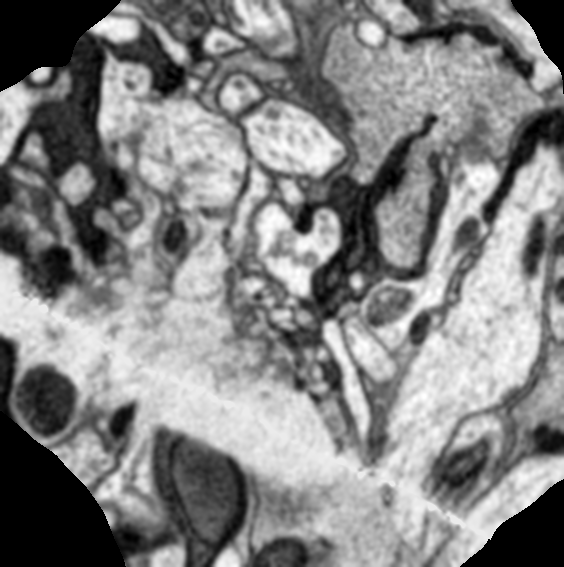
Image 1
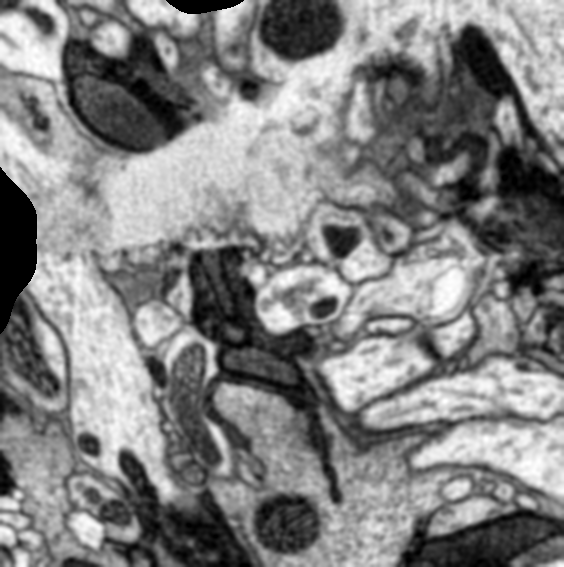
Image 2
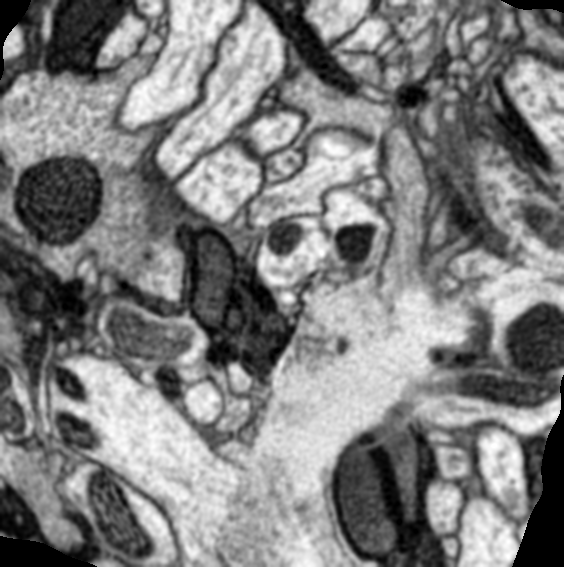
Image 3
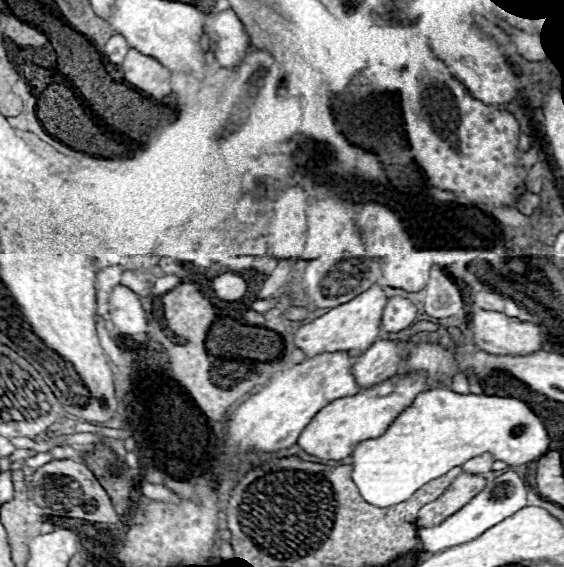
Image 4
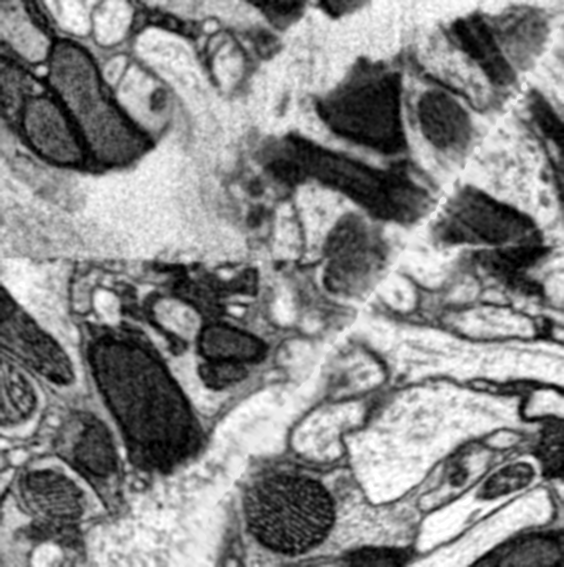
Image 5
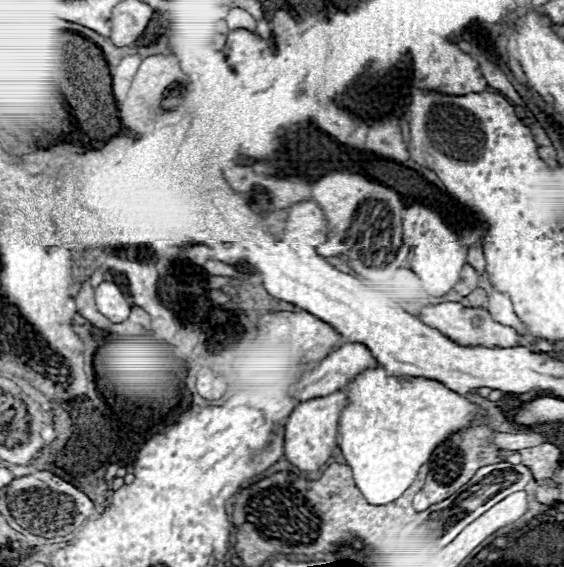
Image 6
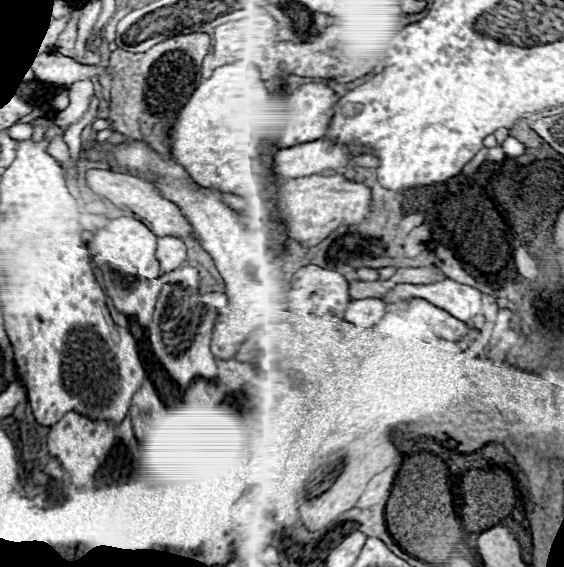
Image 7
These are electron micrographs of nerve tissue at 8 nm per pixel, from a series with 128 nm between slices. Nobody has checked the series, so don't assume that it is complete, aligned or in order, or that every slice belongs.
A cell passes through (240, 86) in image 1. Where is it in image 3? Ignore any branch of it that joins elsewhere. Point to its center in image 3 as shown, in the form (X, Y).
(275, 129)

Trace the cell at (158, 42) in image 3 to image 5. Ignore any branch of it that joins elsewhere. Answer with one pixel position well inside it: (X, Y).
(506, 439)

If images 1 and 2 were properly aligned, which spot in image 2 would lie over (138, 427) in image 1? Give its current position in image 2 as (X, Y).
(224, 94)

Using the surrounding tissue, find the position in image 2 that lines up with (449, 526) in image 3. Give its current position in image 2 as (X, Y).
(110, 39)

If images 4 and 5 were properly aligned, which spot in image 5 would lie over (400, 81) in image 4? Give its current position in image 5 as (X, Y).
(394, 79)

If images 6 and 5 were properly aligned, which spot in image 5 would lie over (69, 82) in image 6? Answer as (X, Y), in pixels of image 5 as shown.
(64, 100)

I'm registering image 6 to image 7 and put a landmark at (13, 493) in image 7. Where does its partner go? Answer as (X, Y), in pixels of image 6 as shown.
(489, 22)

